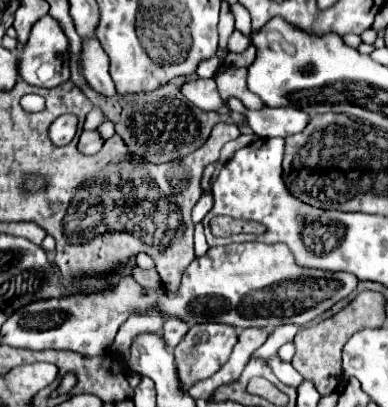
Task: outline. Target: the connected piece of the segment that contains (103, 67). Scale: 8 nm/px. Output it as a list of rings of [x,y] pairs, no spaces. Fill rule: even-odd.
[[[84,38],[82,74],[98,94],[102,94],[102,96],[114,96],[116,94],[116,88],[114,88],[110,72],[108,72],[108,56],[102,50],[100,42],[96,42],[92,38]]]

